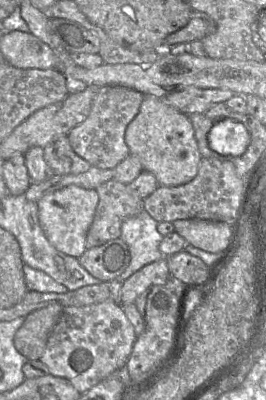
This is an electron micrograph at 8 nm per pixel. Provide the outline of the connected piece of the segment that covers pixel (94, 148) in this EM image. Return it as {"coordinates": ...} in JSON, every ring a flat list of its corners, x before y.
{"coordinates":[[109,85,95,94,85,121,71,129,67,138,73,151,82,159,101,169,113,169,130,153,125,142,125,130,138,114,144,94,134,89]]}

